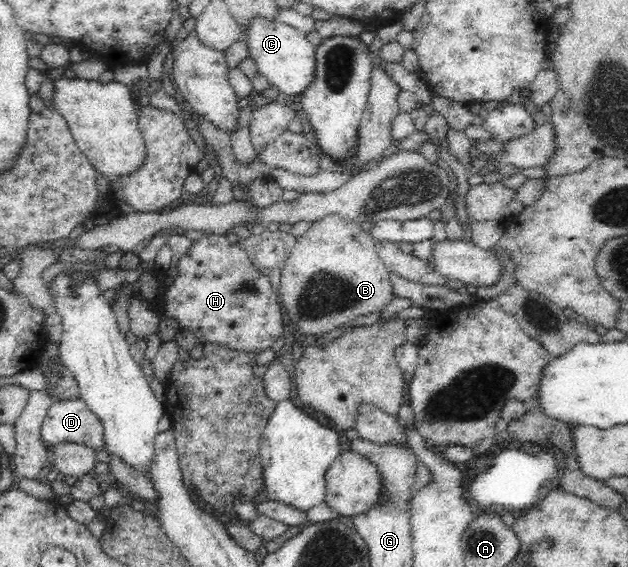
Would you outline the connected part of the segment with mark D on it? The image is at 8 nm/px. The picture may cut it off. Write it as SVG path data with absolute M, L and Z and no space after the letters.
M69 398L69 400L54 399L52 405L49 406L50 410L46 415L45 421L41 426L41 441L42 443L57 447L64 443L72 443L77 445L84 445L94 451L109 452L105 449L105 439L103 439L103 425L89 410L85 401L80 398Z

